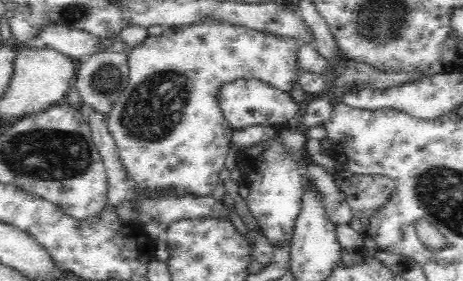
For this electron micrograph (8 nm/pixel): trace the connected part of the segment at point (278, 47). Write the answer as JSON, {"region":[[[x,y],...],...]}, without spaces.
{"region":[[[209,21],[209,22],[208,22],[208,23],[201,23],[201,24],[196,24],[196,25],[193,25],[193,26],[186,26],[186,27],[169,27],[169,28],[168,28],[168,29],[167,29],[167,30],[164,30],[164,32],[162,32],[162,34],[159,34],[159,35],[155,35],[155,36],[149,36],[149,35],[148,35],[148,36],[147,36],[147,37],[146,37],[146,38],[145,38],[145,39],[144,39],[144,40],[143,40],[143,41],[142,41],[142,44],[140,44],[140,46],[138,46],[138,47],[137,47],[137,48],[136,48],[136,49],[135,49],[135,50],[134,50],[134,51],[133,51],[133,52],[132,52],[132,53],[131,53],[131,54],[130,54],[130,55],[129,55],[129,58],[128,58],[128,63],[127,63],[127,64],[128,64],[128,67],[129,67],[129,76],[128,76],[128,82],[127,82],[127,86],[126,86],[126,87],[124,87],[124,88],[123,88],[123,89],[122,89],[122,92],[121,92],[121,93],[120,93],[120,96],[119,96],[119,97],[118,97],[118,98],[117,98],[117,99],[116,99],[116,100],[115,100],[115,101],[114,101],[114,104],[113,104],[113,105],[112,105],[112,108],[111,108],[111,109],[110,109],[110,112],[107,112],[107,116],[108,116],[108,125],[109,125],[109,130],[110,130],[110,133],[111,133],[111,134],[112,134],[112,136],[113,136],[113,139],[114,139],[114,142],[115,142],[115,146],[116,146],[116,148],[118,148],[118,151],[120,151],[120,161],[121,161],[121,163],[122,163],[122,164],[123,164],[123,165],[124,165],[124,168],[125,168],[125,169],[126,169],[126,172],[127,172],[127,178],[129,178],[129,182],[130,182],[130,187],[131,187],[131,189],[132,189],[132,191],[133,191],[133,193],[132,193],[132,194],[131,194],[131,199],[130,199],[130,200],[133,200],[133,196],[134,196],[134,195],[137,195],[137,194],[138,194],[138,193],[141,193],[141,192],[142,192],[142,191],[146,191],[146,193],[150,193],[150,197],[151,197],[151,192],[152,192],[152,191],[156,191],[156,193],[163,193],[163,192],[164,192],[164,191],[178,191],[178,192],[180,192],[180,193],[181,193],[181,192],[186,192],[186,193],[194,193],[194,195],[202,195],[202,196],[204,196],[204,195],[208,195],[208,194],[210,194],[210,192],[212,192],[212,189],[213,189],[213,188],[214,188],[214,185],[215,185],[215,184],[216,184],[216,181],[217,181],[217,180],[218,180],[218,179],[219,179],[219,178],[218,178],[218,174],[219,174],[219,172],[220,172],[220,170],[222,170],[222,168],[224,168],[224,167],[225,167],[225,164],[224,164],[224,161],[225,161],[225,160],[226,160],[226,154],[227,154],[227,152],[228,152],[228,147],[229,147],[229,145],[230,145],[230,144],[232,144],[232,142],[231,142],[231,140],[232,140],[232,137],[233,137],[233,133],[234,133],[234,132],[235,132],[235,131],[234,131],[234,128],[231,128],[231,127],[230,127],[230,124],[229,124],[229,123],[228,123],[228,122],[227,122],[227,121],[226,121],[226,120],[225,120],[225,119],[224,119],[224,115],[223,115],[223,114],[222,114],[222,109],[220,109],[220,105],[218,105],[218,99],[217,99],[217,98],[218,98],[218,94],[220,94],[220,90],[222,90],[222,86],[224,86],[224,84],[226,84],[226,83],[230,83],[230,82],[234,82],[234,80],[243,80],[243,79],[245,79],[245,80],[248,80],[248,79],[256,79],[256,80],[261,80],[261,81],[262,81],[262,82],[264,82],[264,83],[268,83],[268,84],[269,84],[269,85],[270,85],[270,86],[274,86],[274,88],[278,88],[278,89],[280,89],[280,90],[282,90],[282,91],[286,91],[286,92],[288,92],[288,90],[290,90],[290,89],[291,89],[291,88],[292,88],[292,86],[294,86],[294,82],[295,82],[295,81],[296,81],[296,80],[297,80],[297,78],[298,78],[298,76],[299,76],[299,73],[300,73],[300,72],[299,72],[299,70],[298,70],[298,69],[297,69],[297,67],[298,67],[298,65],[296,65],[296,50],[298,50],[298,48],[299,48],[299,46],[300,46],[300,42],[299,42],[299,41],[296,41],[296,40],[294,40],[294,39],[292,39],[292,37],[288,37],[288,36],[280,36],[280,35],[275,35],[275,34],[274,34],[274,33],[268,33],[268,32],[267,32],[267,31],[266,31],[266,32],[260,32],[260,31],[258,31],[258,30],[254,30],[254,29],[250,29],[250,28],[245,28],[245,27],[244,27],[244,26],[236,26],[236,25],[232,25],[232,24],[228,24],[228,23],[222,23],[222,22],[218,22],[218,21]]]}

